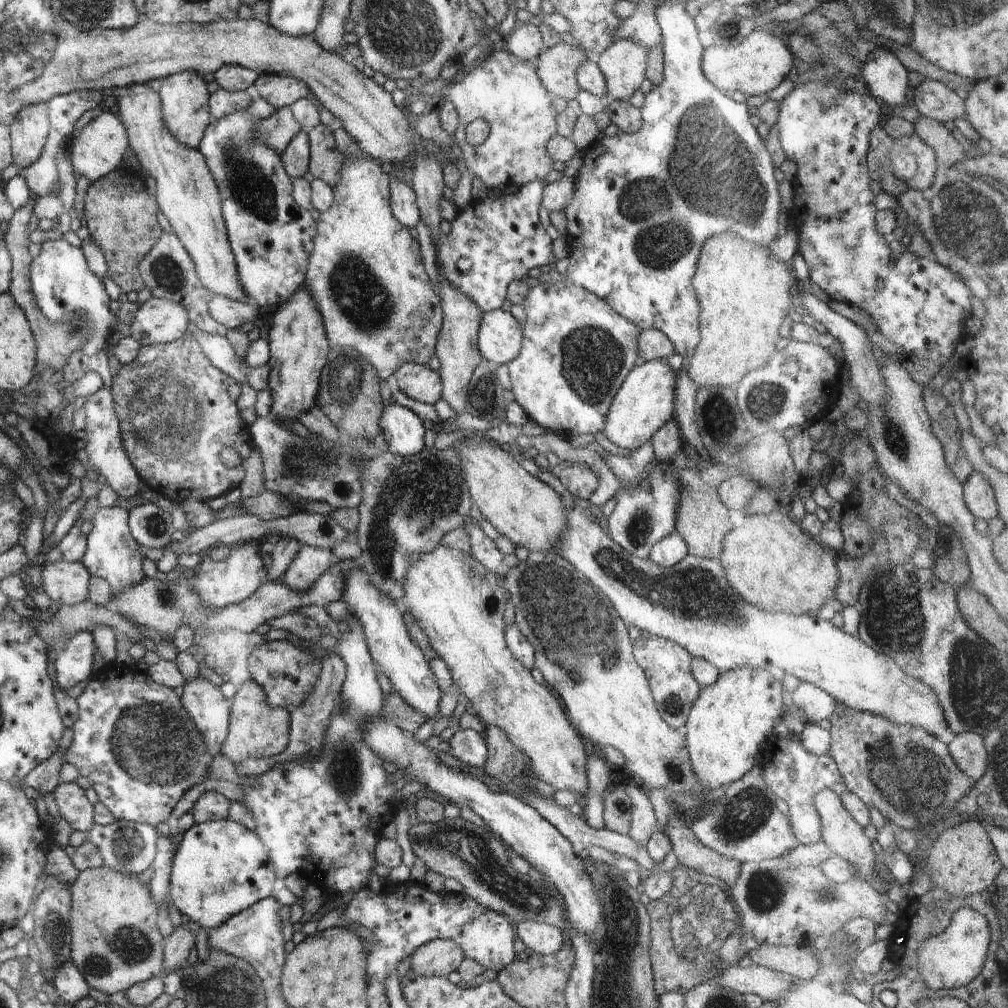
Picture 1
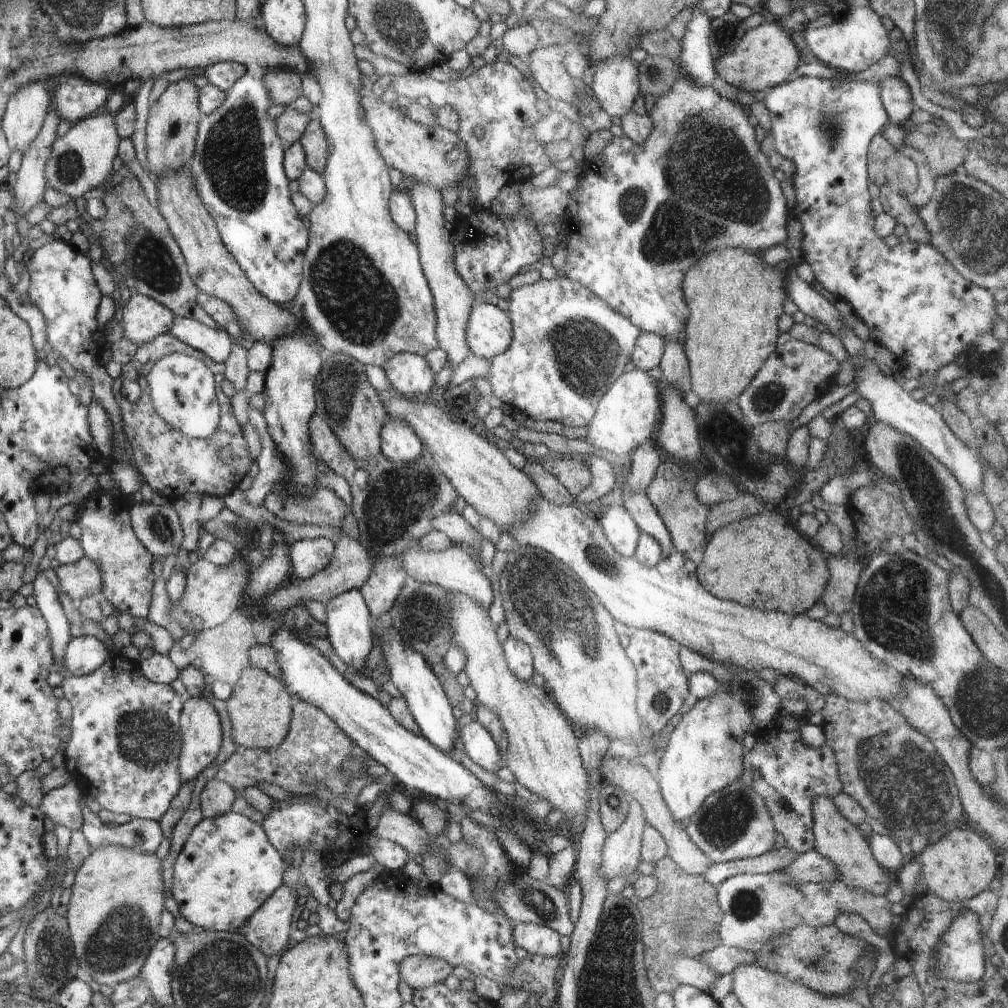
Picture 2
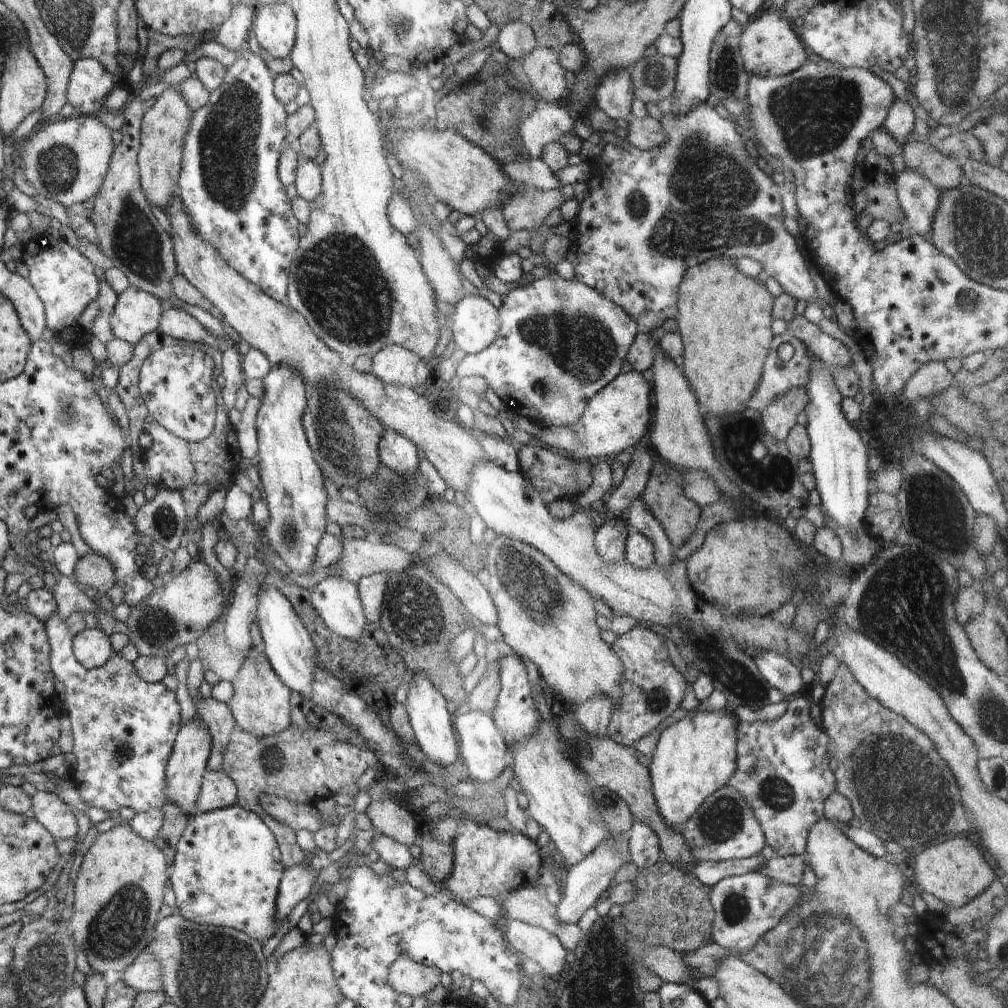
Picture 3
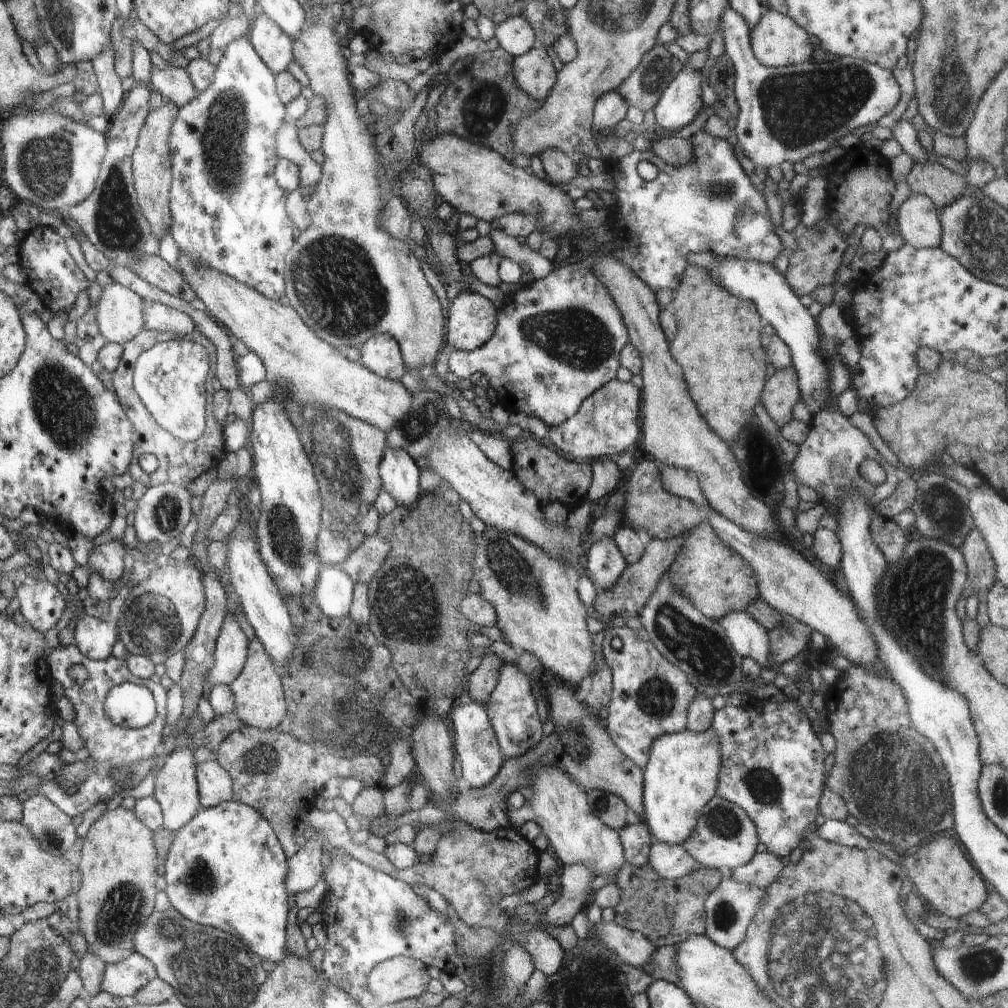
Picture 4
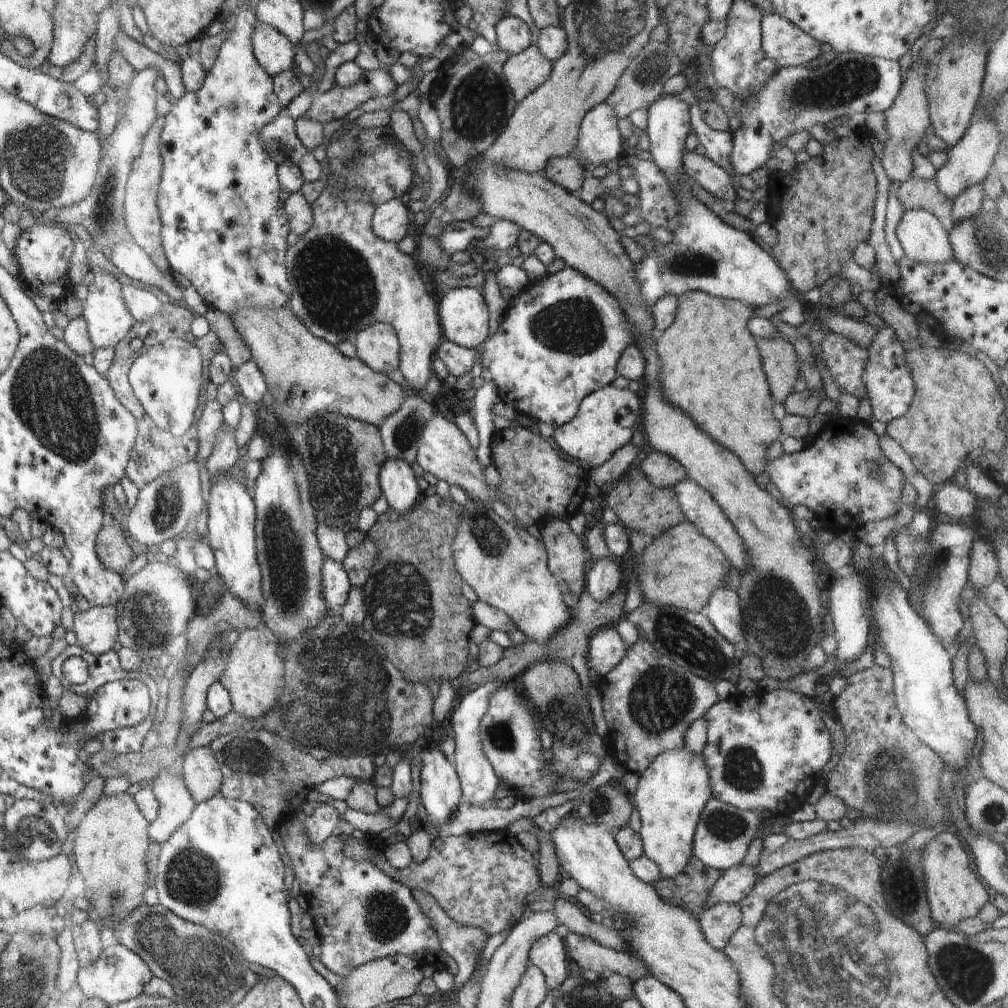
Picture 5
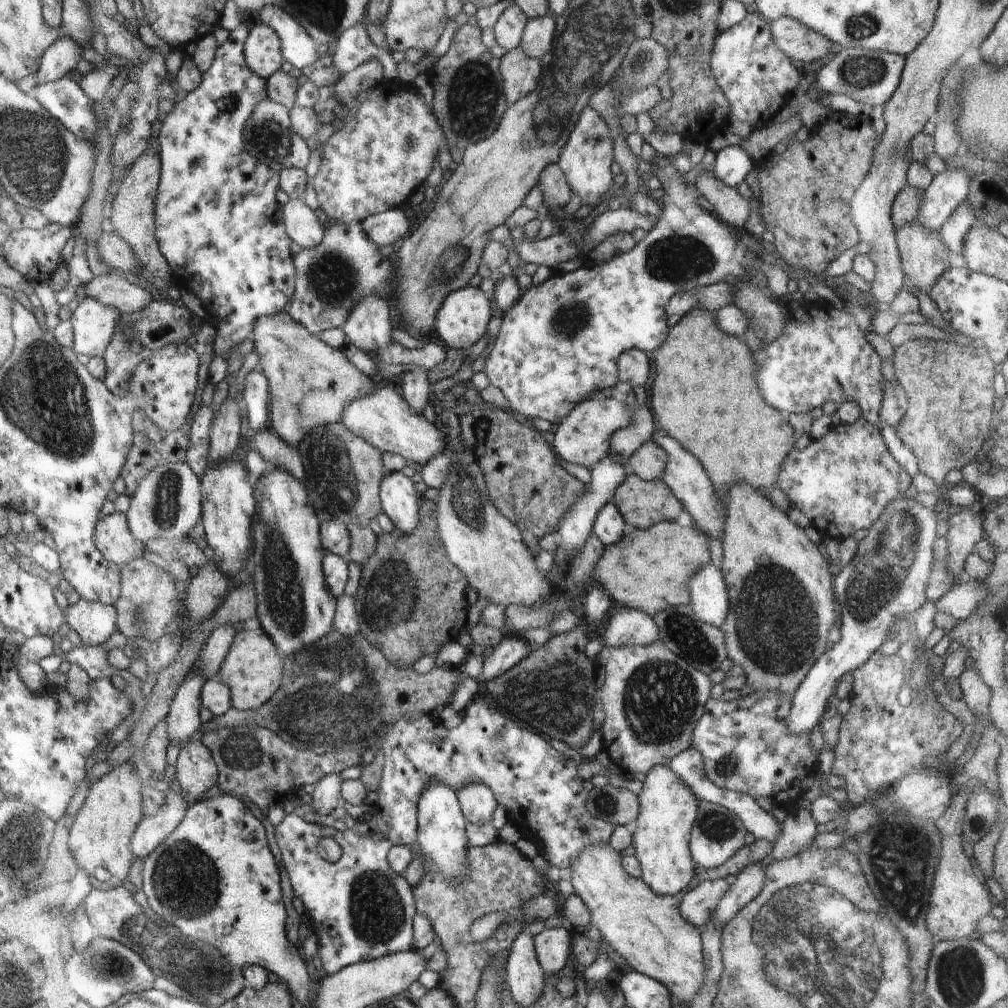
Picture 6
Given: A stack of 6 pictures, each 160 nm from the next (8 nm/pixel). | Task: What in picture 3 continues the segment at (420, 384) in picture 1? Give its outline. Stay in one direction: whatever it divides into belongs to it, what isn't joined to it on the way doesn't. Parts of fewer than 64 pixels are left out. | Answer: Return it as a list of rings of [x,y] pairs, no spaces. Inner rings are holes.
[[[386,344],[372,359],[371,373],[385,383],[413,387],[430,382],[427,363],[400,345]]]

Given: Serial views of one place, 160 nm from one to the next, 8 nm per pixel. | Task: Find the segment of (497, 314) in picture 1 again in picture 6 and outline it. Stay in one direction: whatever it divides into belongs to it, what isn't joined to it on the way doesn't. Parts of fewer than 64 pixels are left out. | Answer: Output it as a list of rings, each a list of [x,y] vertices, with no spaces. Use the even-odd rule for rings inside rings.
[[[467,285],[462,290],[454,291],[447,296],[446,300],[433,322],[434,331],[441,338],[441,343],[447,349],[464,350],[477,343],[487,332],[487,326],[492,319],[491,302],[486,298],[480,288],[472,288]]]

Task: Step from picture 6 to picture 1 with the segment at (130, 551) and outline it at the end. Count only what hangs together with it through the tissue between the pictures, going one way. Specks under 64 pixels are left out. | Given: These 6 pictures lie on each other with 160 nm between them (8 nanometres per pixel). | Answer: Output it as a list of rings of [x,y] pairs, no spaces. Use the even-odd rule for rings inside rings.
[[[56,561],[42,567],[42,593],[62,605],[72,606],[88,600],[92,575],[78,561]]]

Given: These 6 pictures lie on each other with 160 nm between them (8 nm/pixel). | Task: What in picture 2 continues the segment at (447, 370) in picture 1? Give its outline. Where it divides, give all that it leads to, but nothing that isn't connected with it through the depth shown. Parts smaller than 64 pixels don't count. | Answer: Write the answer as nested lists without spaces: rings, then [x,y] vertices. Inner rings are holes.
[[[417,183],[410,196],[417,220],[415,223],[419,260],[426,281],[428,282],[436,312],[436,341],[438,347],[448,357],[452,369],[460,366],[471,351],[466,340],[466,324],[472,306],[477,302],[472,286],[466,286],[454,267],[454,248],[450,241],[451,233],[445,228],[445,221],[451,216],[442,206],[442,196],[439,190]]]

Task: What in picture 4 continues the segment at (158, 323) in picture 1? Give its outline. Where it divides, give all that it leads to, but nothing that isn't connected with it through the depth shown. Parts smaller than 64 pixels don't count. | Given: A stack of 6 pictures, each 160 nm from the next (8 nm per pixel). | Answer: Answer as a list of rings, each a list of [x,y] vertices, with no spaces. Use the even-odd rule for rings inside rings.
[[[118,283],[105,285],[97,304],[97,323],[108,343],[125,345],[144,325],[143,298]]]

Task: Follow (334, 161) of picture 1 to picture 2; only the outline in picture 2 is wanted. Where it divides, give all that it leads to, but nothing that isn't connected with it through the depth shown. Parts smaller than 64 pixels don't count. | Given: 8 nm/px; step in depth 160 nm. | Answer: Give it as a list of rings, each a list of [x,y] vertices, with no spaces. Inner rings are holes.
[[[314,117],[299,140],[306,158],[307,167],[323,175],[328,161],[329,144],[319,120]]]

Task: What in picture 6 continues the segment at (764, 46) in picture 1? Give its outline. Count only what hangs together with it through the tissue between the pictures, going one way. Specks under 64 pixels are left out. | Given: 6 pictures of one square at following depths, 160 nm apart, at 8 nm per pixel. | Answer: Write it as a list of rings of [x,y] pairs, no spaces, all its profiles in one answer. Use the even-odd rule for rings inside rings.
[[[790,16],[771,22],[770,33],[778,50],[799,66],[806,62],[820,60],[830,50],[834,50],[832,40],[810,30],[806,24]]]

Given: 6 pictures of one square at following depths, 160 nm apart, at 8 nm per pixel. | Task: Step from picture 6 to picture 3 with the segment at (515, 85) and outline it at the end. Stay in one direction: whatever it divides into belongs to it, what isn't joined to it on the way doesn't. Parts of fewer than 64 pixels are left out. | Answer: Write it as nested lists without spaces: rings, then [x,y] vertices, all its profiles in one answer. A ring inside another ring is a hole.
[[[537,46],[521,60],[522,68],[528,76],[530,86],[542,101],[556,103],[569,93],[566,70],[559,61],[560,51]]]

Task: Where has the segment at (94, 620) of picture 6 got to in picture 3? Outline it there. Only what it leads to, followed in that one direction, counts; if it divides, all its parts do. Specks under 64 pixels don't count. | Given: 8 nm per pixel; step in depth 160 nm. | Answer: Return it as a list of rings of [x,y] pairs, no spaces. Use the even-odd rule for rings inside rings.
[[[99,627],[84,628],[73,636],[73,654],[88,669],[101,667],[113,656],[110,638]]]

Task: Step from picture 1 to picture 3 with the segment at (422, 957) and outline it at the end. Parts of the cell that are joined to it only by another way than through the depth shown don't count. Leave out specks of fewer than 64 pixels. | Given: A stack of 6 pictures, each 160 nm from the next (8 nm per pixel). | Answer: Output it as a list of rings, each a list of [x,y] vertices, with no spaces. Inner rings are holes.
[[[400,955],[391,965],[389,985],[398,994],[409,994],[413,999],[430,992],[441,979],[441,970],[414,962],[409,956]]]

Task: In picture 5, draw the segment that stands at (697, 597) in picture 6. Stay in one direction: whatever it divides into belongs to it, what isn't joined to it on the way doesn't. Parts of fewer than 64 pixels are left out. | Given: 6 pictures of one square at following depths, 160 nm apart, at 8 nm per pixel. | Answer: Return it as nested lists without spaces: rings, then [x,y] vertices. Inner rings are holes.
[[[726,585],[714,590],[702,613],[712,622],[711,628],[727,642],[739,648],[744,636],[744,622],[740,616],[740,604],[736,592]]]

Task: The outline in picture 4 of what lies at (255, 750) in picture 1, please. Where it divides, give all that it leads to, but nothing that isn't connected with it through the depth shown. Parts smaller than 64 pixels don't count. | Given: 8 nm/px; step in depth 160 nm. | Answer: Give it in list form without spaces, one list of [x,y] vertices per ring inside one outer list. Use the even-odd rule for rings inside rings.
[[[258,637],[250,640],[249,654],[244,668],[229,687],[235,696],[235,709],[232,715],[238,718],[242,725],[259,729],[276,729],[282,722],[287,711],[287,690],[284,690],[276,662],[264,650]]]

